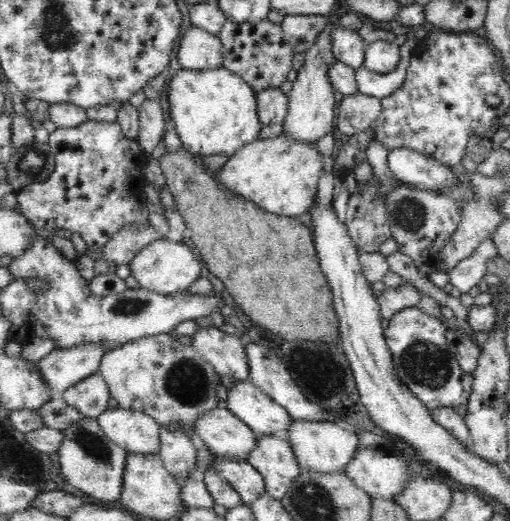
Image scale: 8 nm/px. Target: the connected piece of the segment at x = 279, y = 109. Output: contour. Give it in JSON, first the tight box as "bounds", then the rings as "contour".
{"bounds":[256,88,287,128],"contour":[[[280,88],[261,90],[256,93],[256,102],[261,128],[284,121],[287,115],[287,95]]]}

